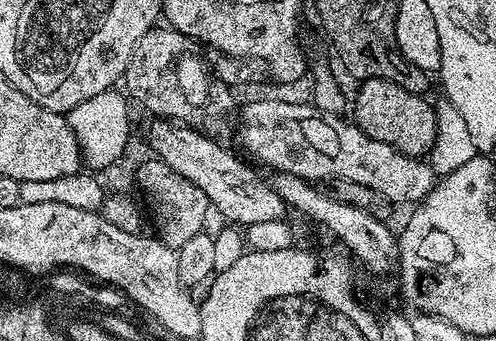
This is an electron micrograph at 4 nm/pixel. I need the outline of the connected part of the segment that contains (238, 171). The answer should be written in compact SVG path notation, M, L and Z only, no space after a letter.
M153 119L148 128L148 142L155 157L184 178L190 178L194 186L206 194L209 205L225 216L225 221L236 226L247 226L254 222L284 220L286 205L272 189L267 179L263 180L247 159L239 160L228 148L223 148L219 139L195 128L169 119Z

